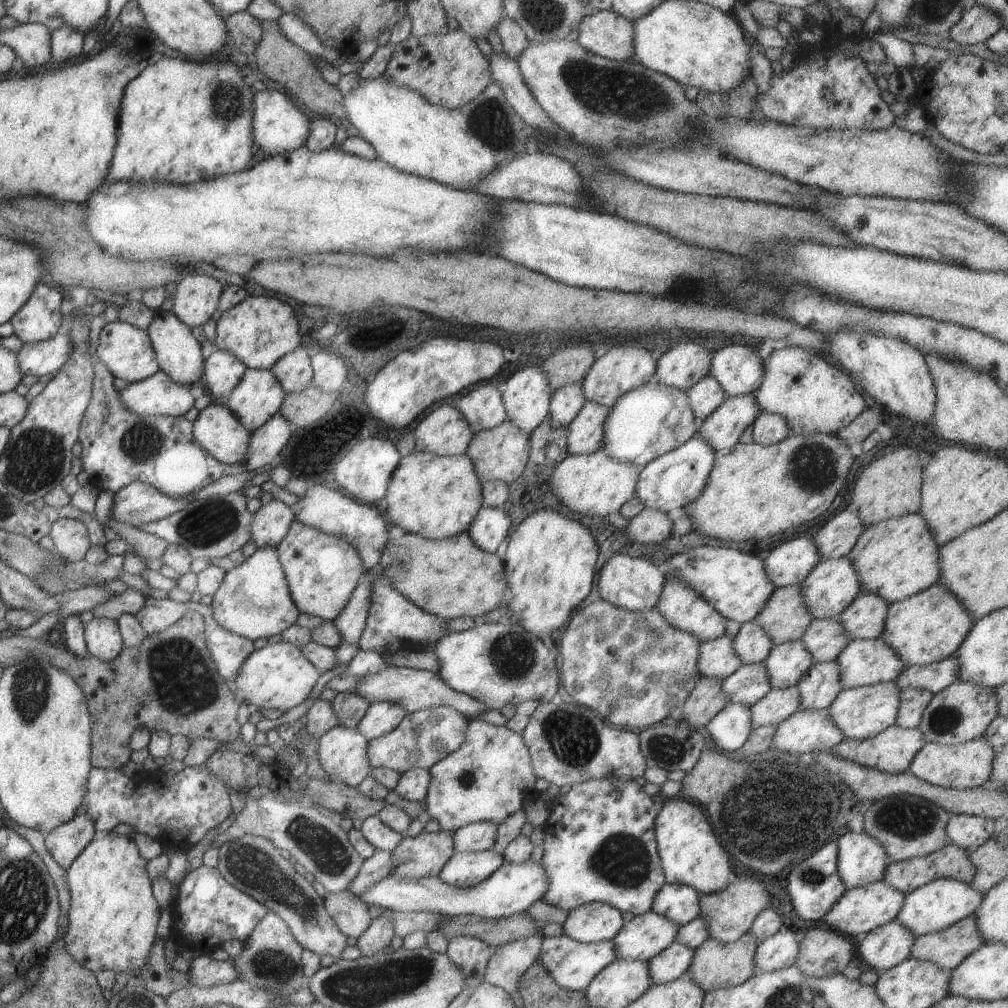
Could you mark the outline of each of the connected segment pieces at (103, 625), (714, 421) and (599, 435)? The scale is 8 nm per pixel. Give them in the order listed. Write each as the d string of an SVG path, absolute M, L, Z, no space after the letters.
M94 617L84 625L84 629L89 655L107 662L120 656L120 652L124 649L123 637L116 621Z
M755 393L730 396L698 425L697 434L708 440L717 454L730 452L741 442L744 430L753 426L760 413Z
M587 400L568 428L569 455L591 454L603 448L608 412L610 408Z

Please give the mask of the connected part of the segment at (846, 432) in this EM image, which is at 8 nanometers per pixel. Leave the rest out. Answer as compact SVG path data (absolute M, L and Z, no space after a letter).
M872 408L865 409L851 424L846 428L842 428L836 436L850 446L851 452L854 456L858 456L861 451L862 442L874 430L877 430L879 424L882 424L882 416L884 409L876 410Z

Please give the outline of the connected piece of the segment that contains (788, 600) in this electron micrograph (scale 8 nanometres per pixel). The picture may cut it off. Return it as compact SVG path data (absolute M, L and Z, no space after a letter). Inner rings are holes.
M798 584L776 588L772 598L768 598L763 610L754 618L777 645L801 640L812 620L802 586Z

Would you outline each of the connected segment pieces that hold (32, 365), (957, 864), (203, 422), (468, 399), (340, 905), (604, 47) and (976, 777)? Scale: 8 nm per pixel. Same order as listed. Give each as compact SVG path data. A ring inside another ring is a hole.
M56 334L54 338L34 343L24 343L18 352L18 365L22 374L46 376L59 372L70 358L74 342L70 334Z
M949 842L947 846L936 850L936 852L932 852L932 854L910 858L910 860L904 860L903 862L890 863L883 880L886 880L887 885L896 888L896 890L900 890L900 892L906 896L910 894L910 892L938 878L954 878L955 880L971 884L975 875L976 866L974 866L974 862L970 860L970 852L964 850L962 846L957 846Z
M210 403L193 423L199 446L219 462L232 465L250 454L251 433L227 406Z
M480 384L478 388L460 396L456 408L468 420L474 433L499 426L508 418L503 390L493 384Z
M351 891L327 892L323 900L326 911L346 937L358 939L370 926L369 906Z
M600 10L582 18L576 42L594 55L630 60L635 57L634 23L612 10Z
M985 735L958 745L928 742L916 754L909 768L911 774L935 786L957 790L974 789L991 782L995 754L996 750L990 746Z

